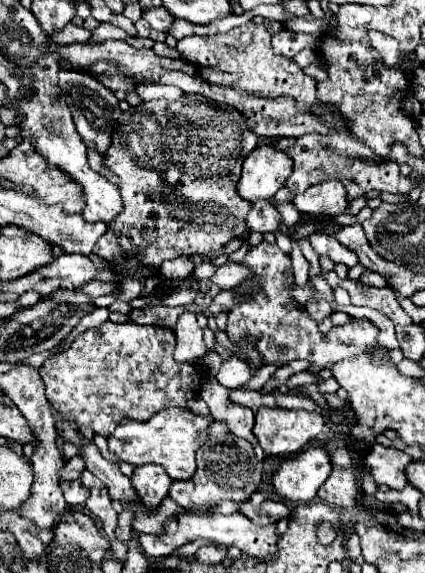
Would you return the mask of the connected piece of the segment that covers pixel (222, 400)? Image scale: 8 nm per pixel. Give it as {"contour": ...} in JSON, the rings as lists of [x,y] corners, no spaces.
{"contour":[[[204,372],[200,398],[210,406],[212,418],[224,420],[230,426],[230,430],[234,430],[236,436],[246,438],[248,442],[256,444],[256,438],[252,434],[254,410],[232,402],[228,394],[230,394],[230,390],[226,390],[222,384],[218,384],[218,380],[210,372]]]}

